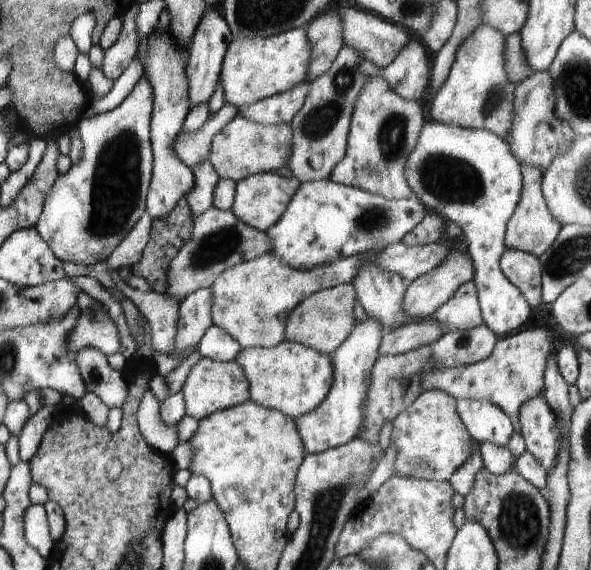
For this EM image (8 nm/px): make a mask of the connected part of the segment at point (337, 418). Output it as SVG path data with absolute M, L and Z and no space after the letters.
M368 315L354 323L349 337L330 356L334 367L334 378L327 397L316 410L303 414L294 420L307 455L320 454L335 449L358 438L364 429L364 408L370 388L373 366L378 360L380 345L384 336L382 325Z

